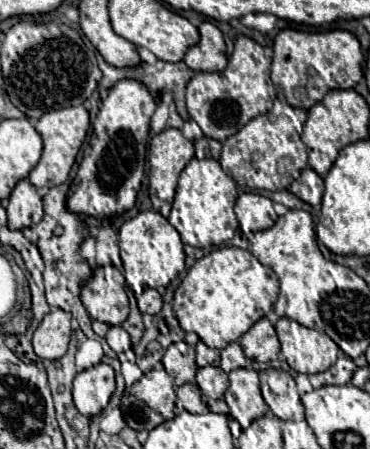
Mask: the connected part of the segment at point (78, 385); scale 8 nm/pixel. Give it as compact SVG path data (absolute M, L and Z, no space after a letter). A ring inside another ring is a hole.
M99 363L89 367L73 379L73 401L81 415L93 417L97 415L107 403L111 393L115 391L115 371Z

